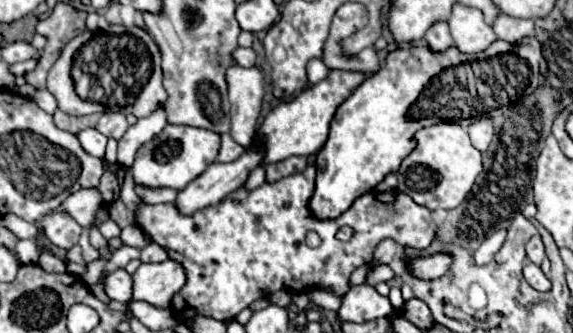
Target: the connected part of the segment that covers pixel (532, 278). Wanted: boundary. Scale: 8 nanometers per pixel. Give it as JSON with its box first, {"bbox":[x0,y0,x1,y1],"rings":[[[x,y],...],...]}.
{"bbox":[523,263,551,291],"rings":[[[527,263],[523,267],[523,275],[527,279],[527,283],[537,289],[537,291],[549,291],[551,289],[551,281],[545,277],[545,273],[541,271],[541,267],[533,265],[533,263]]]}

